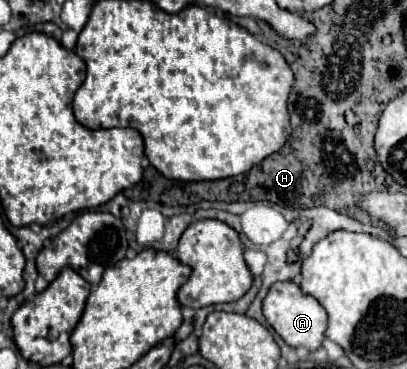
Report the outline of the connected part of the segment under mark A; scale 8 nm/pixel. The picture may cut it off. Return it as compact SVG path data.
M273 283L269 287L267 297L263 299L263 315L267 323L277 331L277 335L291 347L305 347L309 351L315 351L321 347L323 333L327 329L327 313L325 309L309 295L303 295L301 289L291 283Z

